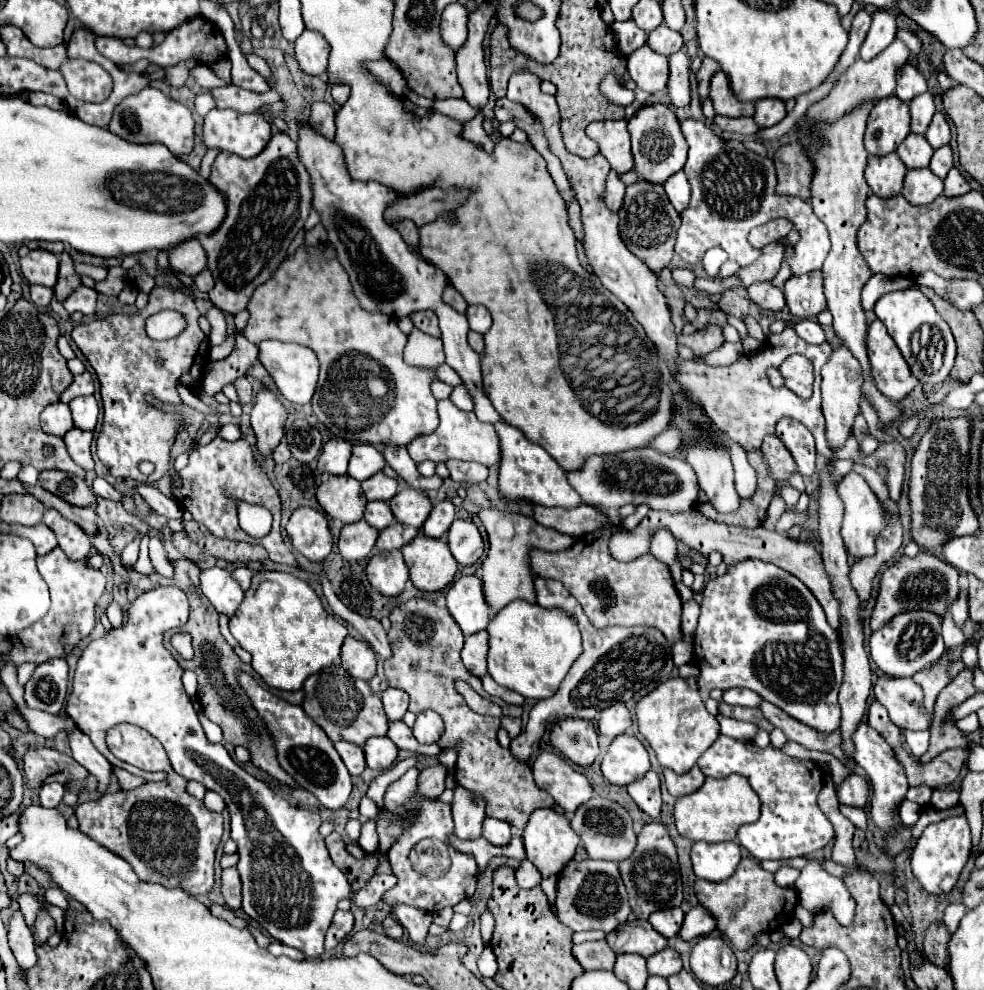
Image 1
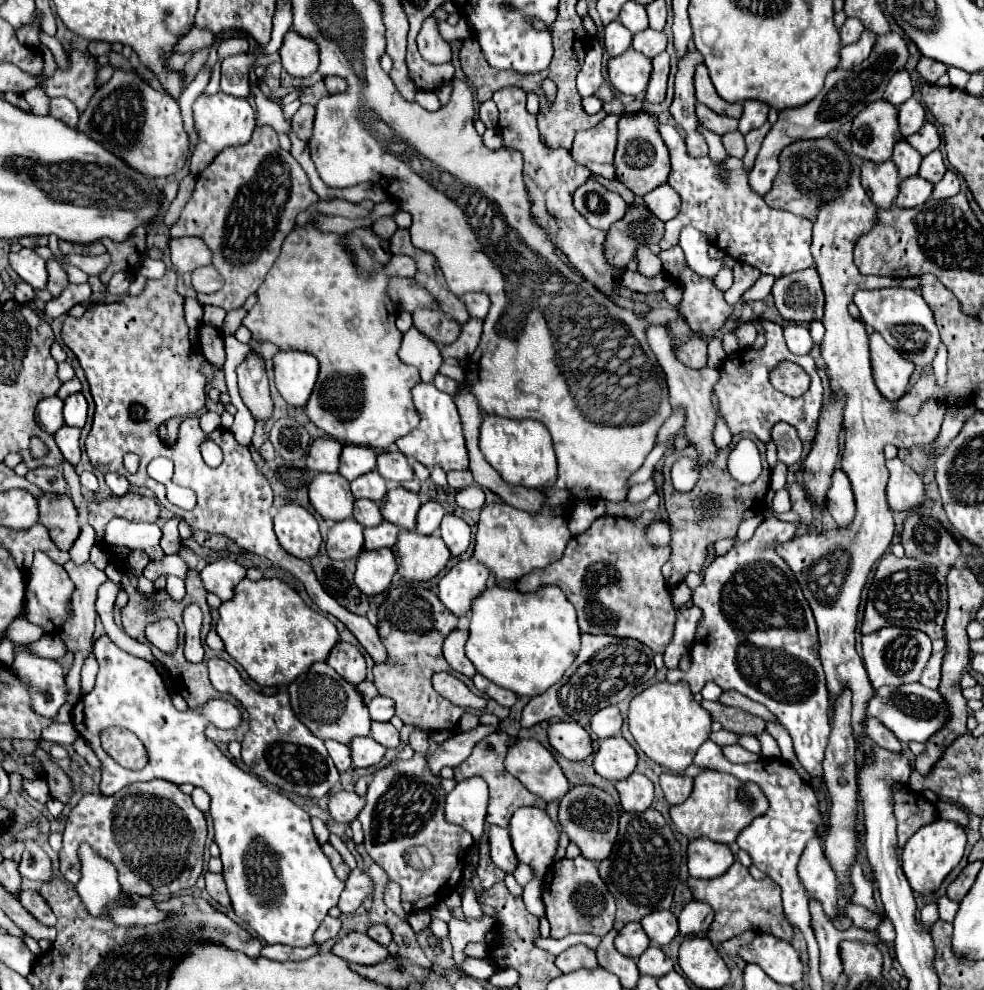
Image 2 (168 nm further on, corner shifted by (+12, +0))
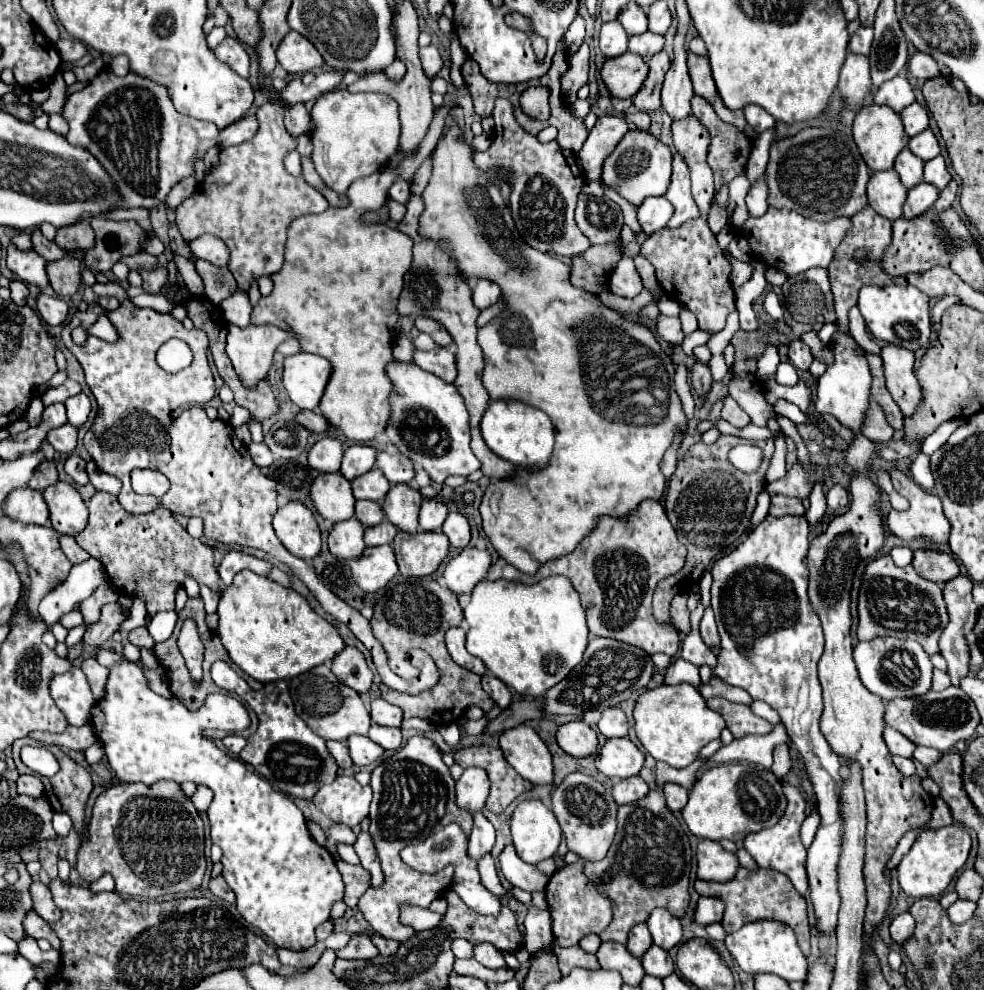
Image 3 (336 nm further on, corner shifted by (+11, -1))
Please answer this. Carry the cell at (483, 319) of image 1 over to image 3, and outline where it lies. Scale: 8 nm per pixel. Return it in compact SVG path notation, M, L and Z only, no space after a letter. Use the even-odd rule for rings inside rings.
M479 280L473 288L473 304L479 310L485 310L489 306L493 306L497 300L501 298L501 290L497 284L489 282L489 280Z

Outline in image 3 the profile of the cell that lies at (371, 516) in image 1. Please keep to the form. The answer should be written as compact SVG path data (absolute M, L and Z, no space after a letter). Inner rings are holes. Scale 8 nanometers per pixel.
M359 500L355 504L355 516L363 526L377 526L379 522L385 520L381 504L379 502L371 502L371 500Z

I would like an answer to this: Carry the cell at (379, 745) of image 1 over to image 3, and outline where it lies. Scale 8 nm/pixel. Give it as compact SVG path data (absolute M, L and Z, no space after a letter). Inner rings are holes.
M351 736L347 746L349 746L349 752L351 752L355 766L359 766L359 768L373 764L385 752L385 750L381 750L381 746L373 744L373 740L369 740L367 736Z

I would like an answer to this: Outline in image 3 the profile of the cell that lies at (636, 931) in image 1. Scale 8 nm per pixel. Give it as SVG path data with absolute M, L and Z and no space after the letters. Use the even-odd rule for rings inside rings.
M637 924L637 926L633 926L633 930L629 932L627 950L629 950L631 954L635 954L637 958L641 958L651 944L653 944L653 942L651 942L651 934L649 934L649 930L647 930L647 924Z

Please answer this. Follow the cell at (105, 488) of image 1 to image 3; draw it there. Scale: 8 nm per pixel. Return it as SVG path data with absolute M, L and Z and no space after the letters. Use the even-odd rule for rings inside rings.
M71 454L71 456L67 458L67 462L65 462L65 472L67 472L77 484L81 484L81 486L89 484L89 474L87 474L87 470L85 470L85 460L83 460L83 458Z

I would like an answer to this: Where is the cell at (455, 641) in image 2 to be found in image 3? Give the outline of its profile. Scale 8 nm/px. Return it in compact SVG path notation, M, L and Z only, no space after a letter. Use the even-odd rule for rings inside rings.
M449 628L445 634L445 644L449 650L449 656L453 658L453 662L457 662L459 666L483 676L487 672L487 668L483 666L483 662L475 656L471 656L465 650L465 630L463 628Z

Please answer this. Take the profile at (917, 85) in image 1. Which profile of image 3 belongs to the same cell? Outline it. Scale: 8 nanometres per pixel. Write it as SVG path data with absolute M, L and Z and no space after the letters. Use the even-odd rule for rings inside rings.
M897 76L897 78L891 78L889 82L885 82L875 92L873 102L881 104L881 106L889 106L895 112L901 112L905 106L909 106L909 104L915 102L915 96L913 96L909 80L905 76Z

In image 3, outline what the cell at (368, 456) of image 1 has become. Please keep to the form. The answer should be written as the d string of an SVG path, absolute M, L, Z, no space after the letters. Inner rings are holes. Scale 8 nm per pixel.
M353 444L345 450L343 454L343 464L341 464L341 472L347 480L353 480L365 472L369 472L375 464L377 458L377 450L373 446L367 444Z

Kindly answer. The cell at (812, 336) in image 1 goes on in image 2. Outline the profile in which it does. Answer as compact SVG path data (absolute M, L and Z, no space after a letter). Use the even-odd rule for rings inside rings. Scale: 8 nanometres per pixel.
M788 325L784 329L784 337L788 343L788 349L794 355L808 355L812 349L812 337L804 325Z

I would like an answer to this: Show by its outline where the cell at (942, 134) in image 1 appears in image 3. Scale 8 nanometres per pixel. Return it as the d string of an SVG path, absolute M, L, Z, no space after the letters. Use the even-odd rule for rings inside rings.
M927 128L927 130L923 130L921 134L917 134L917 136L911 138L911 140L909 140L909 150L911 150L915 156L919 156L921 160L931 160L931 158L935 158L935 156L939 154L939 142L937 142L935 134L931 132L931 128Z

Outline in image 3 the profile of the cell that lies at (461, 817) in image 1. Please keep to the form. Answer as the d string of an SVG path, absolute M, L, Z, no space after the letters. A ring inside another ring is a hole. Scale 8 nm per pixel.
M469 768L457 780L457 806L471 814L485 808L489 796L489 780L485 770Z

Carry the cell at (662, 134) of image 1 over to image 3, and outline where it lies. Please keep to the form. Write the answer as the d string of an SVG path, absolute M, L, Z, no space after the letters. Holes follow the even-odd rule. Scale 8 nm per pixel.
M629 130L603 164L603 180L625 200L641 204L649 196L663 196L671 178L671 150L659 138L643 130Z

